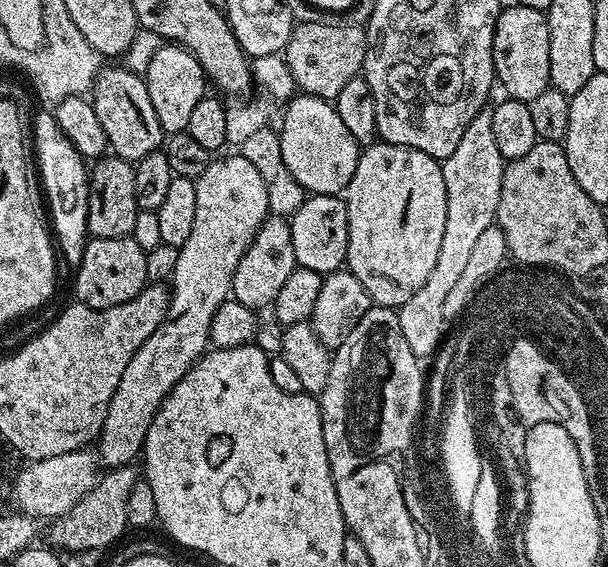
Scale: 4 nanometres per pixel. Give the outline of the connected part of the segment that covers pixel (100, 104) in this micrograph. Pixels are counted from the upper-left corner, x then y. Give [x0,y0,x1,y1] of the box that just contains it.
[89,65,165,165]

